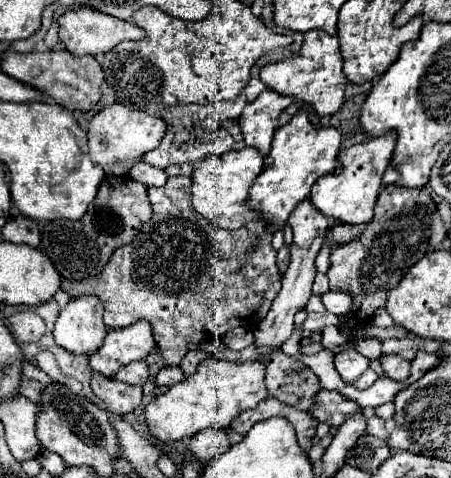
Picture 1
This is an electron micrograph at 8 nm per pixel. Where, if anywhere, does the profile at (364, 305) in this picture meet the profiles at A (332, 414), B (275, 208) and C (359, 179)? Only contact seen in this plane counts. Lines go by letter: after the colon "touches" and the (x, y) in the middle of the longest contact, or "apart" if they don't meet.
A: apart
B: apart
C: touches (373, 207)

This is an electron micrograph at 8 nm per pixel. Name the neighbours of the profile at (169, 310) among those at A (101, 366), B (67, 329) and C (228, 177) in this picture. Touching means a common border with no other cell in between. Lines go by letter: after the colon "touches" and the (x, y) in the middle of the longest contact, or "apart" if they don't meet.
A: touches (137, 322)
B: touches (99, 301)
C: touches (199, 212)

